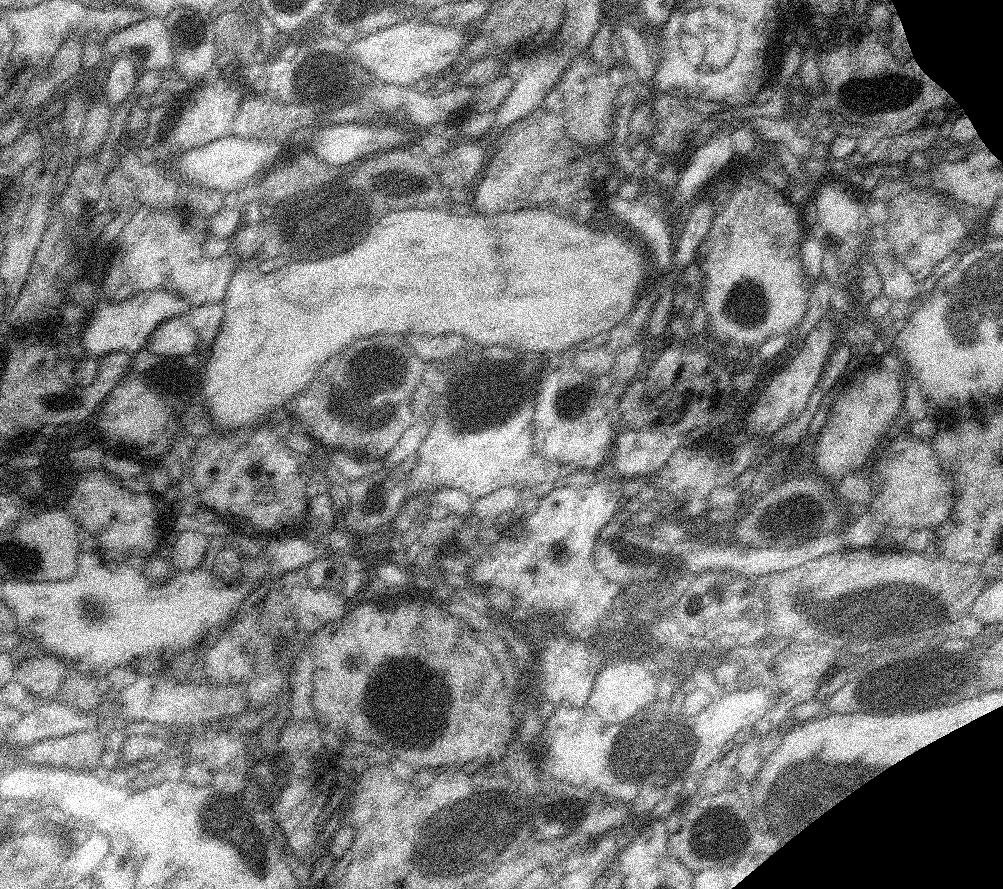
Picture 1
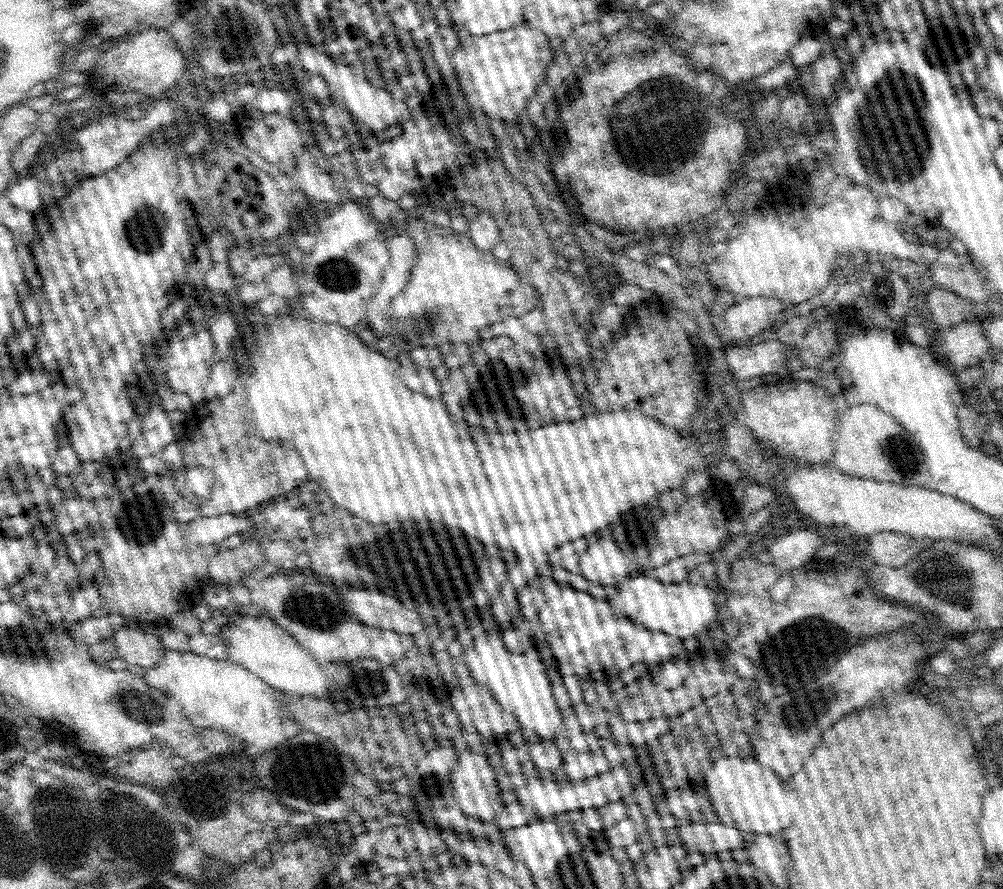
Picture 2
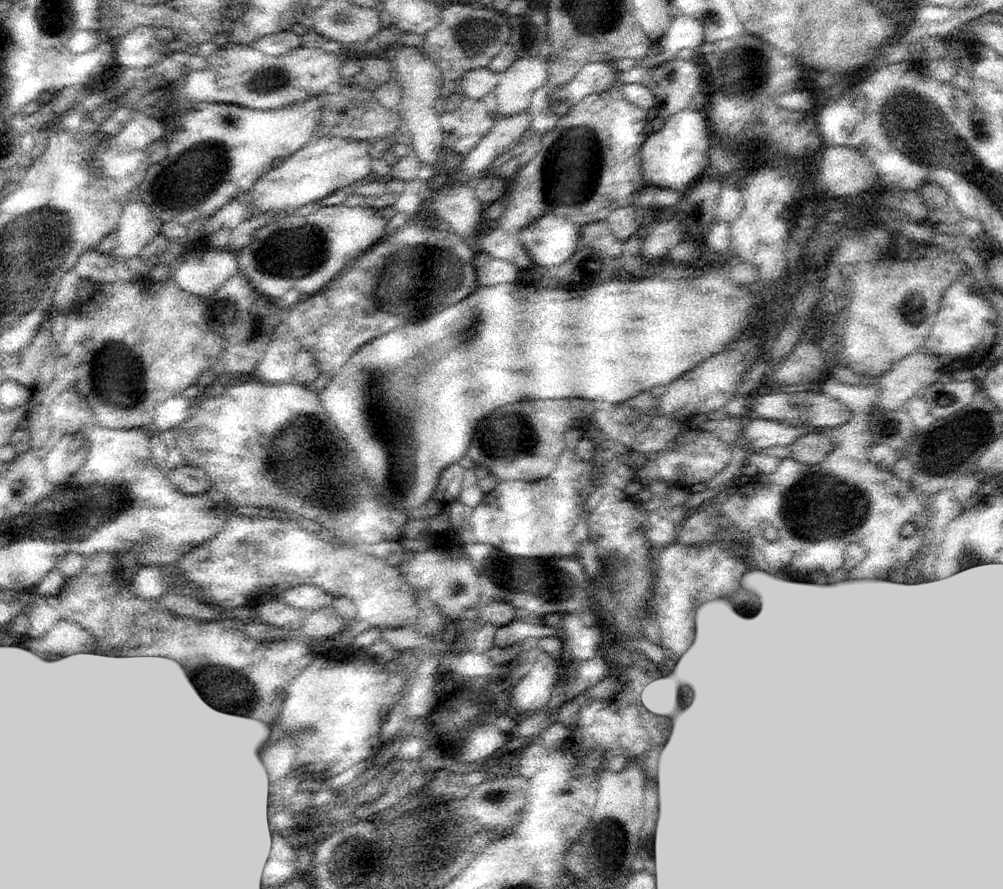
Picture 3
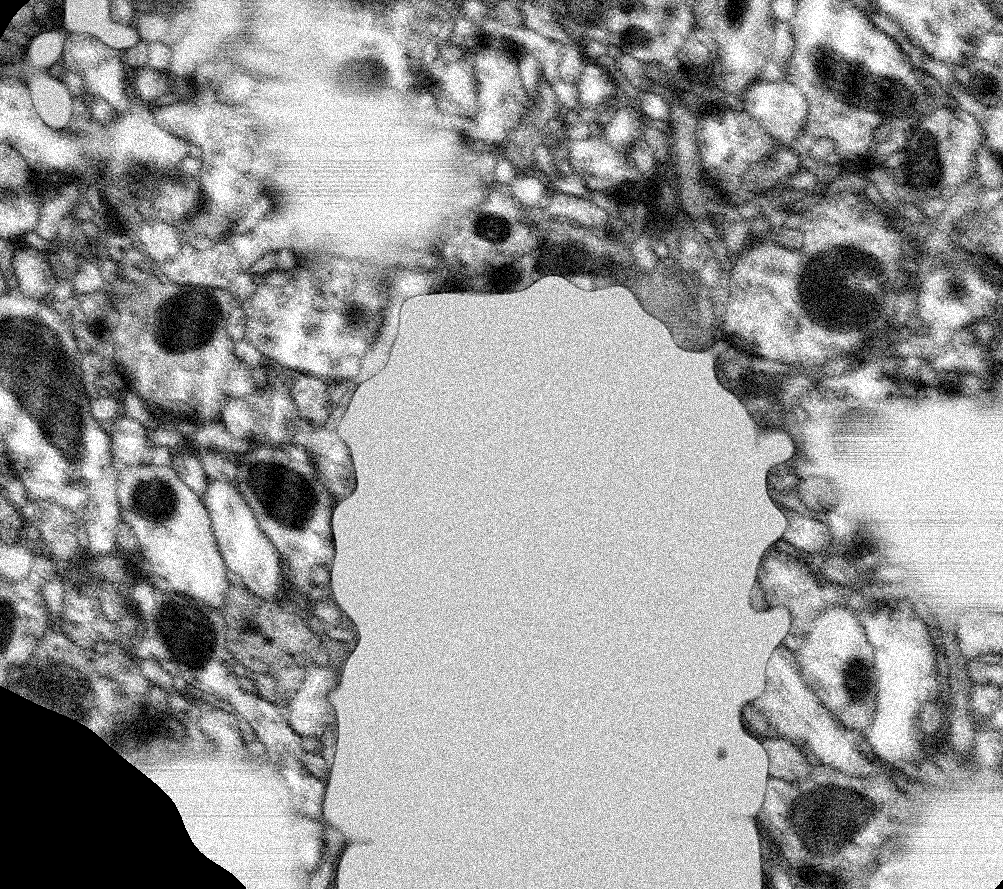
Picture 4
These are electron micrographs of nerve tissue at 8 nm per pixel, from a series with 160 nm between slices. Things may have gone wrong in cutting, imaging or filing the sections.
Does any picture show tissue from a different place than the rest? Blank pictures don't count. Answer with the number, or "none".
none

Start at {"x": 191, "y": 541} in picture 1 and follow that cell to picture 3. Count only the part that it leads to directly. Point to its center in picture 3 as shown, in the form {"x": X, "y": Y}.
{"x": 797, "y": 408}

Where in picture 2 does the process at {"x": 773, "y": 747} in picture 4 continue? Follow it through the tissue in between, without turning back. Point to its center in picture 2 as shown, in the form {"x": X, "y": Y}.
{"x": 891, "y": 550}

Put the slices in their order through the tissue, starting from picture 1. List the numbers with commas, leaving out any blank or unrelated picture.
1, 2, 4, 3

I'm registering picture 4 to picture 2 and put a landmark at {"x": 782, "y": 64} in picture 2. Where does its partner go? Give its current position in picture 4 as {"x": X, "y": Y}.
{"x": 983, "y": 307}

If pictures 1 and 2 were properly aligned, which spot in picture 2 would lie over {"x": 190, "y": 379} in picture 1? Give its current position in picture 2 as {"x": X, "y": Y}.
{"x": 637, "y": 514}

